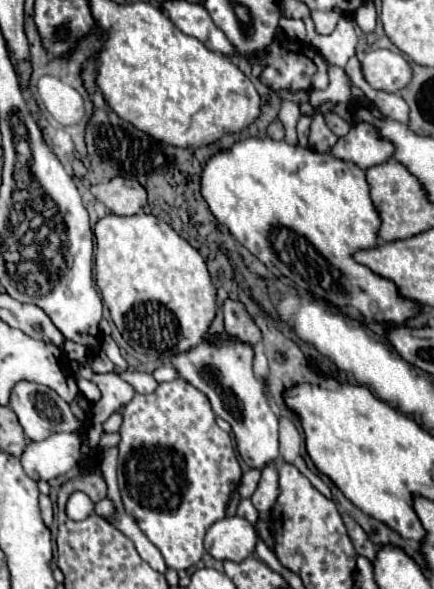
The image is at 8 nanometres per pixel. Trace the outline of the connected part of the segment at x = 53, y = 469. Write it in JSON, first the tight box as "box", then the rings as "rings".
{"box":[21,432,81,482],"rings":[[[57,432],[41,442],[29,442],[23,450],[21,464],[35,482],[57,478],[79,462],[81,442],[79,432]]]}

